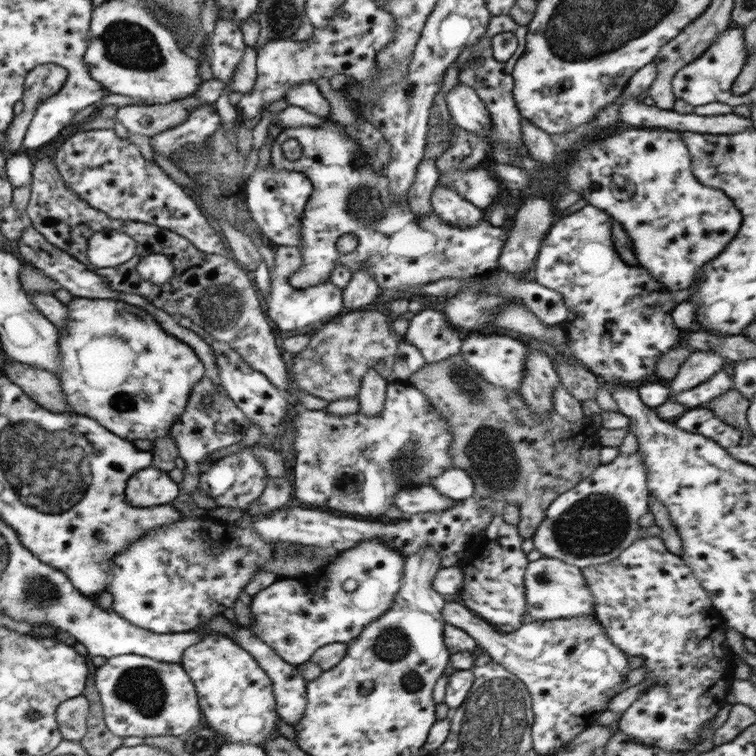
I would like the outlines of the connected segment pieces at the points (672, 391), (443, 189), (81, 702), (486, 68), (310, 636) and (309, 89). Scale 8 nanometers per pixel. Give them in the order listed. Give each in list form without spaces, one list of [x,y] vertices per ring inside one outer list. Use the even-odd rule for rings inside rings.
[[[696,350],[681,365],[677,376],[674,377],[669,386],[669,400],[674,400],[679,392],[690,390],[722,368],[729,368],[730,363],[711,350]]]
[[[437,183],[431,192],[430,202],[433,212],[443,221],[455,227],[471,227],[481,223],[484,218],[483,211],[475,204],[469,203],[458,192],[447,186]]]
[[[85,696],[69,698],[58,705],[58,726],[63,740],[78,740],[86,734],[89,702]]]
[[[493,15],[488,24],[488,32],[486,36],[476,45],[466,47],[464,52],[460,52],[460,56],[455,59],[458,67],[458,82],[467,84],[468,87],[476,91],[476,95],[482,100],[485,109],[491,116],[492,134],[491,138],[495,146],[489,158],[504,166],[515,166],[522,160],[521,156],[528,153],[522,140],[520,117],[516,102],[513,98],[513,77],[512,72],[516,62],[526,50],[526,34],[527,26],[521,26],[508,15]],[[503,32],[512,32],[518,37],[518,49],[515,54],[506,62],[497,62],[493,57],[492,39],[497,34]]]
[[[378,540],[341,551],[326,572],[310,578],[278,578],[274,584],[252,597],[251,611],[256,622],[250,630],[286,662],[299,665],[311,660],[318,648],[354,640],[371,622],[391,610],[404,575],[405,556]],[[346,580],[358,582],[354,590],[344,590]]]
[[[303,82],[298,87],[286,91],[284,99],[293,106],[300,106],[304,110],[321,116],[322,118],[331,115],[331,106],[328,100],[319,92],[318,84]]]

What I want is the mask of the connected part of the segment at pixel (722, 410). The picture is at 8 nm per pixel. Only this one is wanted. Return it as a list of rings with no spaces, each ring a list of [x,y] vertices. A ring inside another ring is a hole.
[[[733,387],[710,402],[710,409],[720,420],[740,430],[750,429],[747,421],[749,406],[749,401]]]

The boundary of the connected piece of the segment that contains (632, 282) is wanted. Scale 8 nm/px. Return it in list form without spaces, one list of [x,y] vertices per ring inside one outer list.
[[[590,204],[559,219],[543,240],[531,278],[562,295],[570,313],[564,320],[569,338],[566,347],[576,362],[599,377],[600,381],[638,386],[655,379],[659,358],[677,346],[682,332],[676,328],[671,317],[675,305],[669,288],[646,269],[626,264],[620,258],[612,238],[613,222],[607,212]]]

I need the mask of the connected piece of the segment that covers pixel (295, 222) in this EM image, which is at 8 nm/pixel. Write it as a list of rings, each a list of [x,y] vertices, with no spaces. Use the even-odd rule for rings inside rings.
[[[270,162],[267,170],[259,170],[256,166],[244,188],[245,203],[253,222],[257,224],[261,234],[268,238],[270,243],[298,247],[301,245],[300,219],[304,206],[313,191],[311,180],[302,172],[274,169]]]

